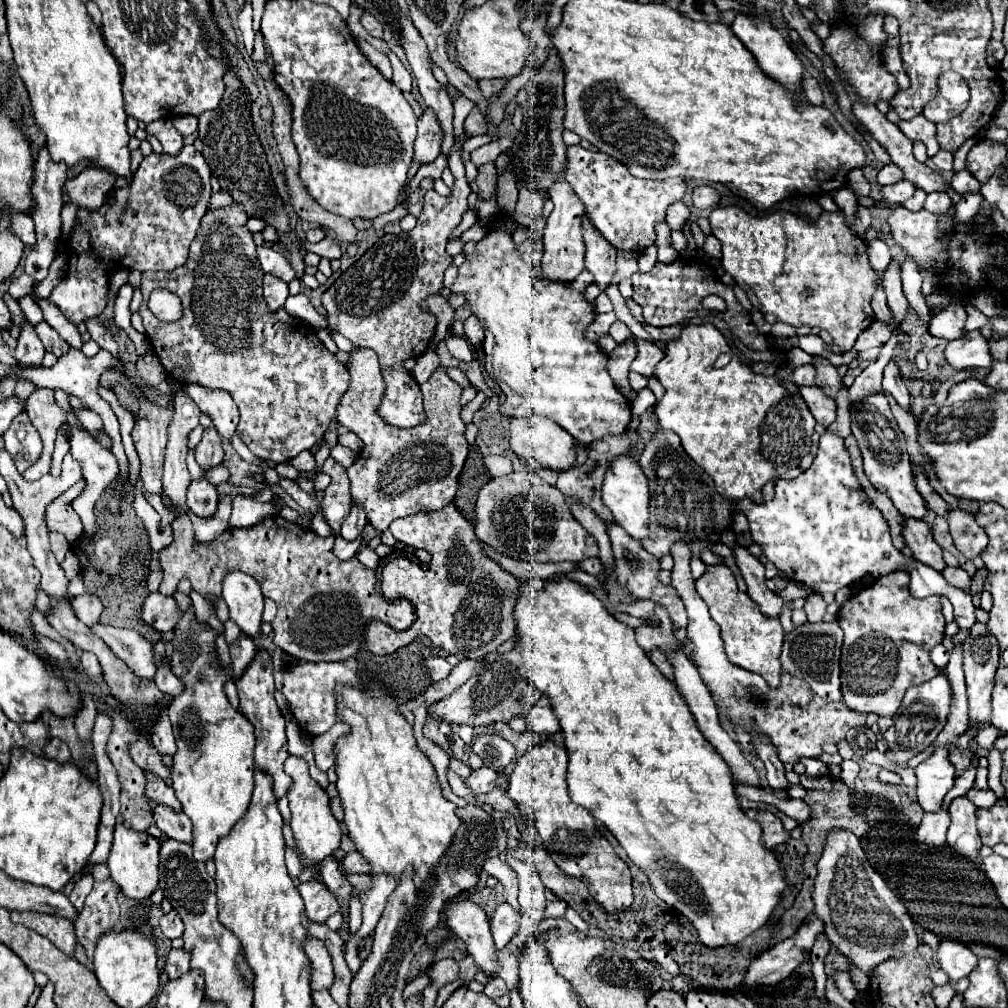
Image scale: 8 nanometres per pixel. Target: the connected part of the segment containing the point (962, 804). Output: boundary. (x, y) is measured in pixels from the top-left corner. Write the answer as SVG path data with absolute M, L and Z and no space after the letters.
M954 798L950 804L952 824L948 828L948 844L954 852L974 860L982 848L980 836L976 832L976 806L966 798Z

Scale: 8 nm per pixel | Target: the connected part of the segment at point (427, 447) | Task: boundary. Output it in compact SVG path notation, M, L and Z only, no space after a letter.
M358 350L350 354L352 364L348 372L352 376L350 390L340 402L338 422L350 432L358 434L364 442L356 462L348 468L350 490L356 504L366 510L368 522L378 530L388 530L390 522L416 512L434 512L450 504L458 490L458 476L464 468L470 444L464 438L464 422L460 418L460 394L462 388L446 376L444 368L438 368L428 382L420 385L424 396L424 424L410 430L400 430L378 416L378 406L384 396L384 380L378 364L378 356L372 350Z

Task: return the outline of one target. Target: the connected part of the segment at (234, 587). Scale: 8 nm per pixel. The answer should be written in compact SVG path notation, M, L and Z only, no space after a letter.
M228 572L222 580L222 598L230 608L230 620L234 620L244 634L260 634L264 596L250 574Z

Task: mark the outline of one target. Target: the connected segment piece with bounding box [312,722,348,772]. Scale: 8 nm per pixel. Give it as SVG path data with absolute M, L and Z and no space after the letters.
M334 724L326 734L314 736L312 738L312 748L314 748L314 758L316 758L316 766L326 772L334 766L334 744L340 738L340 734L346 734L348 726L346 724Z

